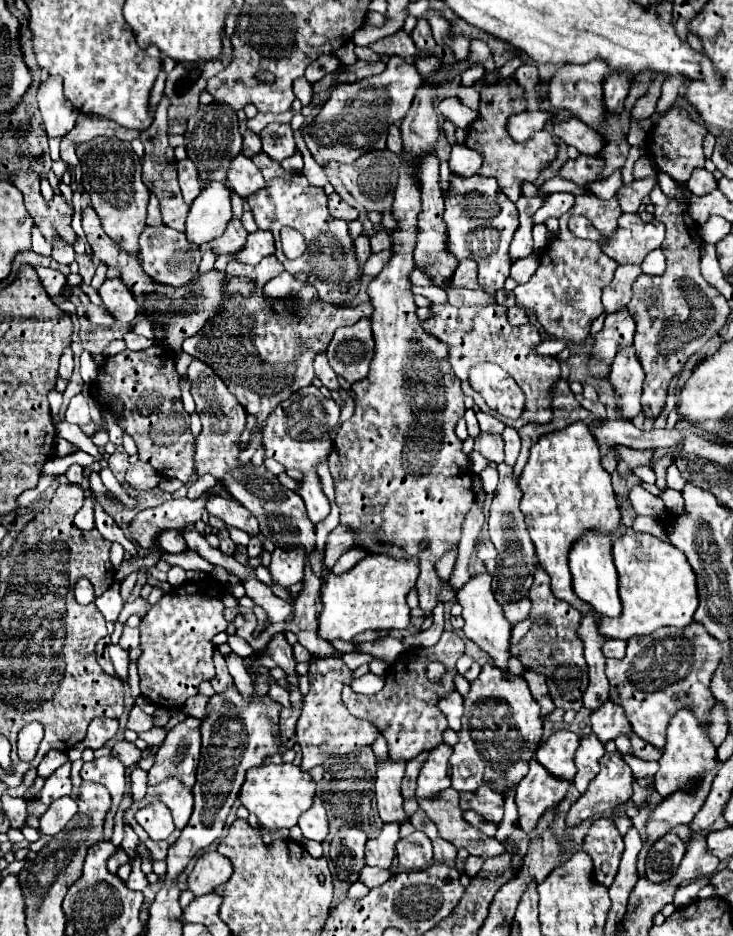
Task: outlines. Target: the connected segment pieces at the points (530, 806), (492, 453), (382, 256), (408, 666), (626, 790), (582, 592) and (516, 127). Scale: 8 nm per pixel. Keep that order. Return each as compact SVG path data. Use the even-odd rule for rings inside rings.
M535 758L529 762L529 772L527 776L519 782L517 786L517 808L519 808L519 826L529 832L535 828L539 816L551 808L557 806L567 788L571 784L567 780L561 780L553 774L549 774L549 770L545 770Z
M479 434L475 438L473 450L493 462L501 462L503 460L503 438L501 434Z
M383 250L383 252L377 252L377 254L371 254L369 260L365 262L365 274L369 274L369 276L377 276L377 272L381 272L385 260L389 260L389 250Z
M445 630L441 634L441 640L431 648L407 648L387 670L385 674L385 688L373 696L357 694L349 684L343 686L343 702L347 710L363 720L369 720L375 724L381 734L385 736L389 744L389 758L391 760L413 760L421 752L441 744L443 732L447 726L447 716L439 710L439 700L455 690L453 676L457 674L455 662L459 656L463 656L463 640L455 634ZM431 660L443 662L447 668L445 678L439 684L433 684L427 680L427 664Z
M605 752L605 756L599 760L599 774L593 778L585 794L581 794L579 800L573 802L567 824L579 824L585 818L593 818L597 814L603 814L611 808L615 808L621 802L627 802L633 794L633 774L627 762L623 760L621 752Z
M587 530L585 536L581 536L569 552L569 568L573 576L573 590L575 594L591 604L597 614L603 616L619 616L621 614L621 600L617 594L617 572L611 558L611 538L605 532L599 530Z
M521 112L507 120L507 132L515 142L525 142L533 132L541 130L549 118L549 112Z

